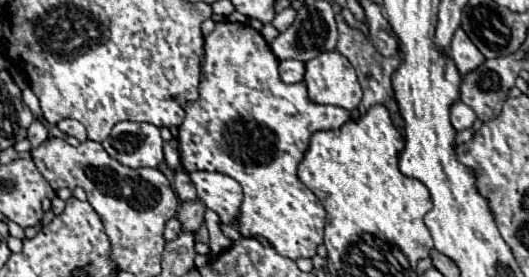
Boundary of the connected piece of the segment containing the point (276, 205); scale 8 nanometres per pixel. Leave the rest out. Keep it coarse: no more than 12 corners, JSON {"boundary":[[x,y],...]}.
{"boundary":[[251,25],[205,37],[183,105],[185,171],[243,187],[239,233],[313,257],[325,209],[299,181],[347,109],[285,85]]}

